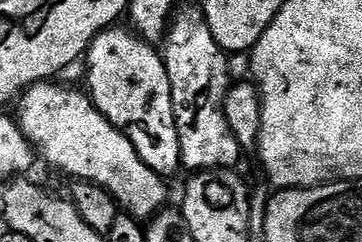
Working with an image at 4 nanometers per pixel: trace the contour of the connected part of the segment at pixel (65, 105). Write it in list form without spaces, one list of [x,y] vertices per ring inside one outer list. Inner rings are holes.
[[[41,83],[25,89],[19,98],[20,129],[41,158],[78,181],[93,181],[114,198],[123,212],[137,219],[151,219],[165,208],[168,189],[165,178],[155,173],[134,151],[134,143],[115,129],[96,109],[87,92],[56,83]]]

